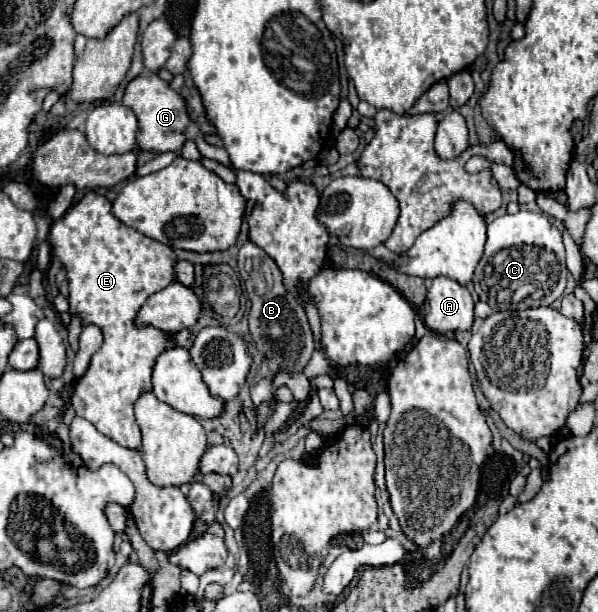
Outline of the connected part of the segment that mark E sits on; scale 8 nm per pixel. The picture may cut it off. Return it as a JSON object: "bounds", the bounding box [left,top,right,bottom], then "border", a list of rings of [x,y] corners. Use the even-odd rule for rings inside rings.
{"bounds":[48,191,178,449],"border":[[[88,191],[76,205],[72,205],[58,221],[52,223],[48,241],[52,245],[52,251],[58,255],[62,265],[68,273],[70,283],[70,315],[78,315],[82,325],[96,325],[100,327],[104,335],[102,347],[94,353],[88,371],[78,379],[76,391],[72,395],[72,407],[76,409],[76,415],[88,419],[102,435],[110,437],[112,441],[120,443],[126,449],[140,449],[140,427],[136,423],[134,415],[134,403],[140,397],[140,393],[148,391],[152,387],[152,371],[156,365],[156,359],[166,351],[176,347],[174,335],[164,333],[152,325],[136,325],[136,315],[140,307],[146,303],[146,299],[170,283],[176,281],[176,263],[178,257],[174,255],[172,247],[162,245],[134,227],[124,225],[120,219],[116,219],[110,213],[110,201],[102,195],[96,195],[94,191]]]}

